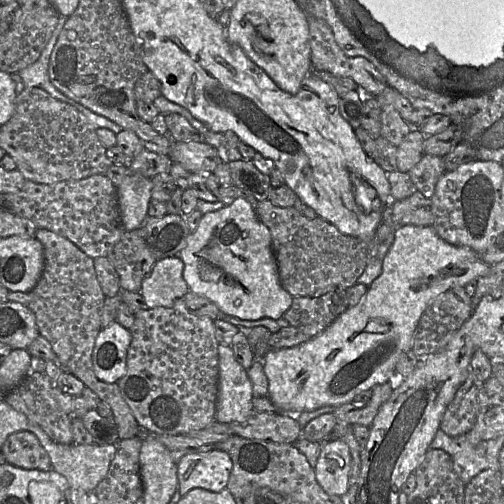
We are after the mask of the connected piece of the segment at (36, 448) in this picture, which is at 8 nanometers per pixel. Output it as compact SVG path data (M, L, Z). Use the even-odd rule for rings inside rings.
M20 431L8 436L2 446L6 462L23 468L52 471L52 463L38 438L31 432Z

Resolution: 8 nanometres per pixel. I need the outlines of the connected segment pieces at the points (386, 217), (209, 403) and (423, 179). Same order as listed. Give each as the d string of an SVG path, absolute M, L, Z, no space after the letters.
M268 199L259 201L255 210L271 233L281 284L293 297L321 295L337 286L345 289L351 287L358 282L379 245L395 232L392 206L383 209L382 220L371 239L345 235L319 216L309 219L293 206L277 207Z
M181 298L171 307L146 308L137 312L129 331L132 338L127 369L117 385L141 430L149 435L187 435L213 423L218 397L220 344L214 321L190 312Z
M424 154L408 172L418 192L427 198L434 195L439 179L446 172L442 157Z

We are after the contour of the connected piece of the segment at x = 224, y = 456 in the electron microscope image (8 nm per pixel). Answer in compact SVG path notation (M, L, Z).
M222 450L184 455L177 460L178 484L174 494L183 496L195 488L219 492L226 488L232 466L230 455Z

